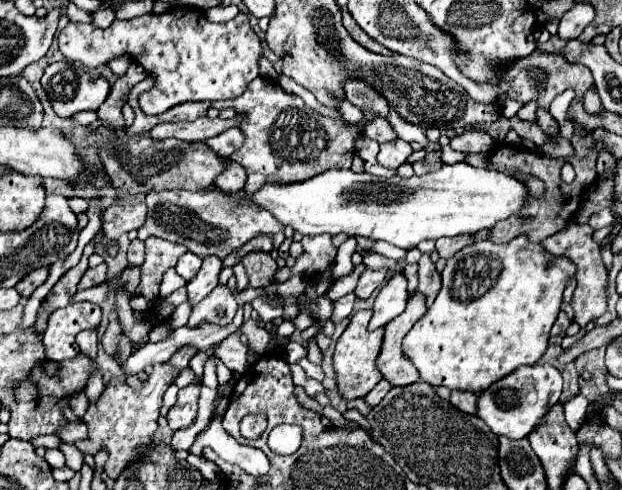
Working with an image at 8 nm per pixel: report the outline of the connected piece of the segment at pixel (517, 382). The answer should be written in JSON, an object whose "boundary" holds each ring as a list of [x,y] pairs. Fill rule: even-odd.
{"boundary":[[[534,364],[534,366],[520,366],[512,374],[500,378],[500,382],[494,382],[484,390],[484,394],[478,394],[478,418],[482,418],[488,428],[496,436],[508,436],[512,440],[526,438],[538,424],[544,422],[546,412],[552,404],[558,402],[562,392],[562,374],[552,364]]]}

